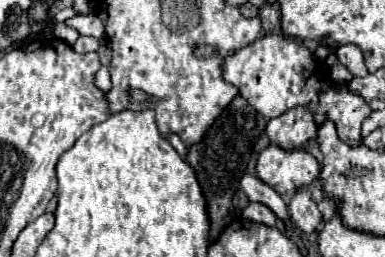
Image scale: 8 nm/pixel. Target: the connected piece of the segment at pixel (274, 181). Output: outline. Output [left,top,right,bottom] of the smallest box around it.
[256,145,320,195]

